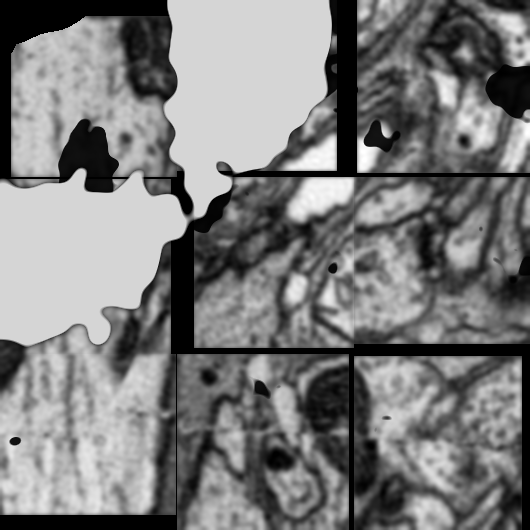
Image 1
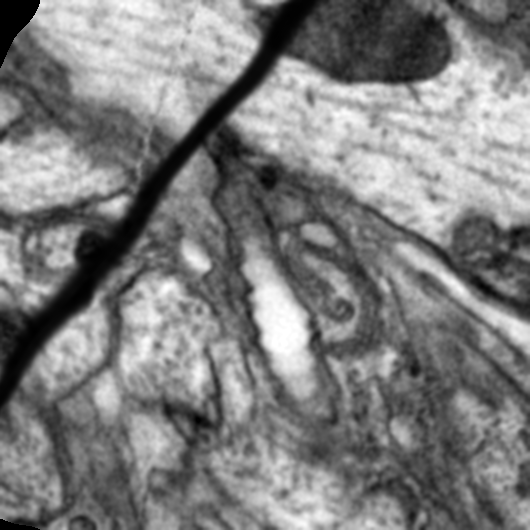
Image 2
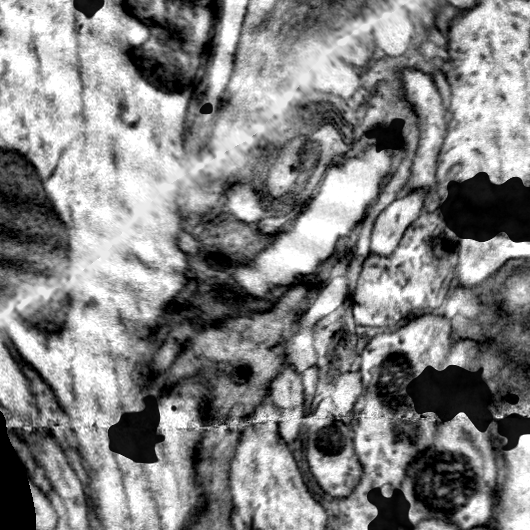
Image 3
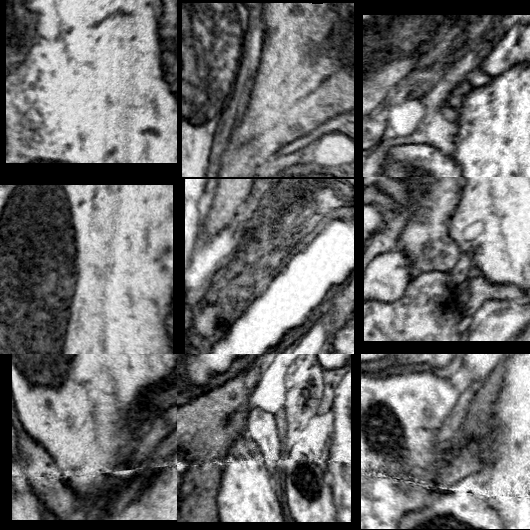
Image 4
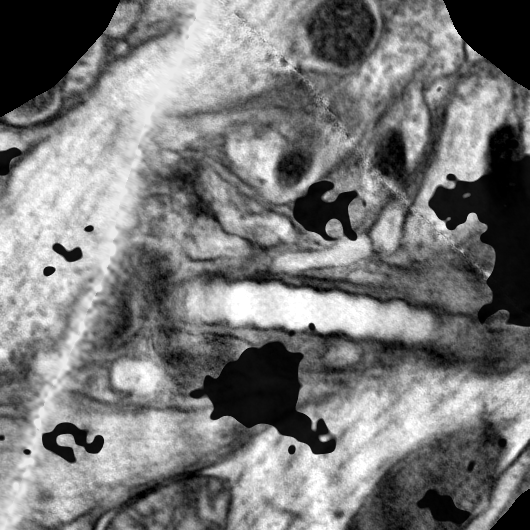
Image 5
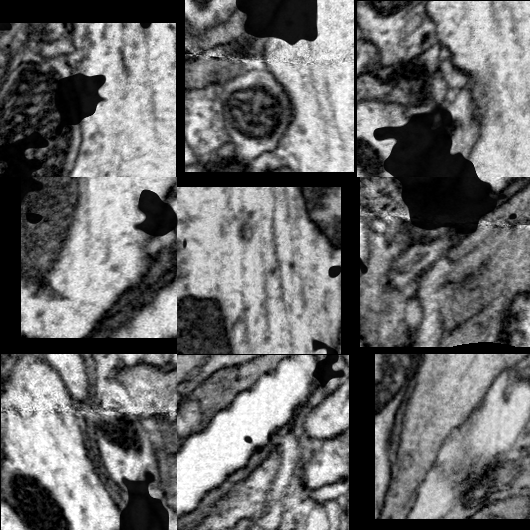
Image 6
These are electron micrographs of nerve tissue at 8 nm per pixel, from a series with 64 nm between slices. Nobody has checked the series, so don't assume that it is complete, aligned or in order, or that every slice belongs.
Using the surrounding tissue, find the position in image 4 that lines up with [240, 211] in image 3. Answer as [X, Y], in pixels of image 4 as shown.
[247, 254]

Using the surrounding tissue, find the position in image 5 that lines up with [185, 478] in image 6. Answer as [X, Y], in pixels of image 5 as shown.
[384, 321]

